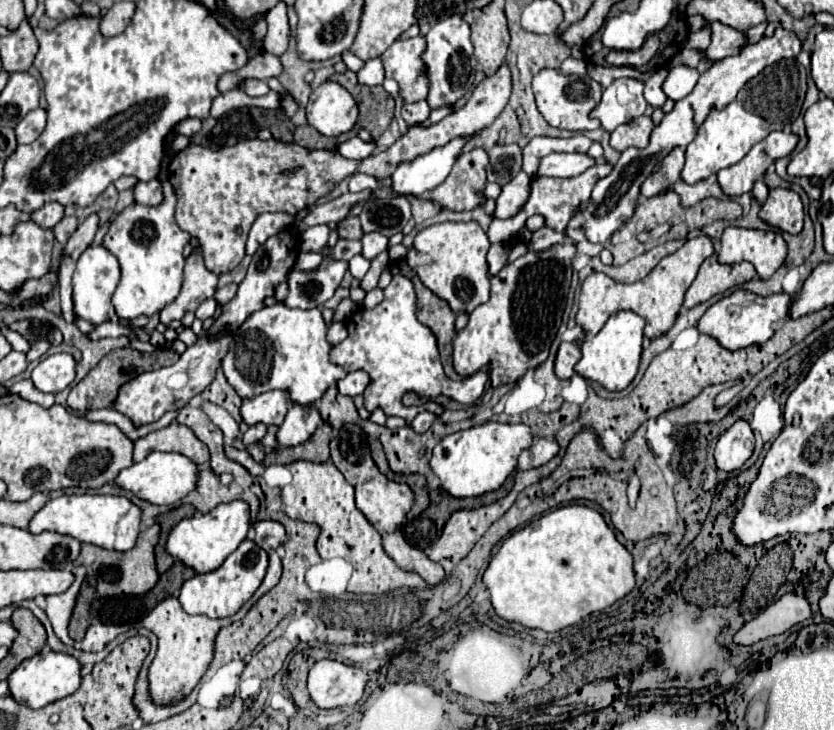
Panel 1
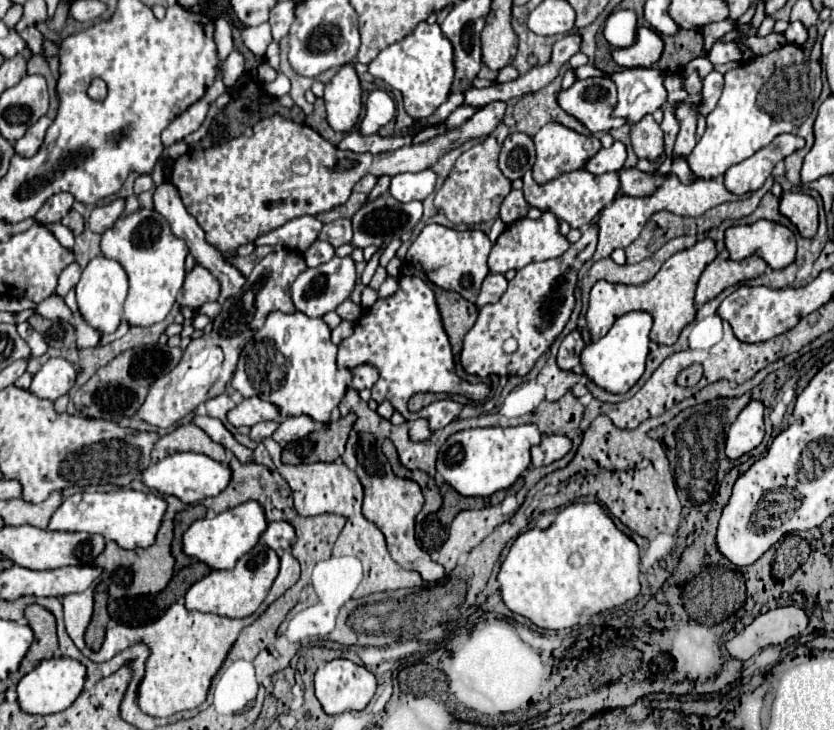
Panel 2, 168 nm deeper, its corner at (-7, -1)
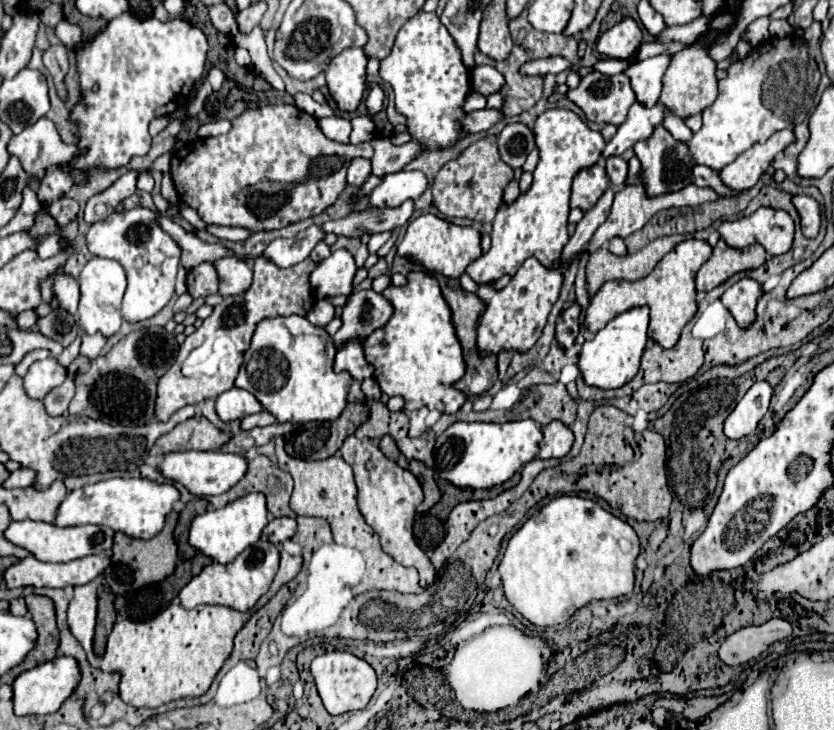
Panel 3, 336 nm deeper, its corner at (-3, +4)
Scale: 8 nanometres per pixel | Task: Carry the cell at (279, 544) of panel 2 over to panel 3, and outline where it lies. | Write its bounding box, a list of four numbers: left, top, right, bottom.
[262,518,296,546]

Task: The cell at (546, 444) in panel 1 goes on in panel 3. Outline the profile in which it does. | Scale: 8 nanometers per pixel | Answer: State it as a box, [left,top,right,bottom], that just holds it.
[538,420,574,458]

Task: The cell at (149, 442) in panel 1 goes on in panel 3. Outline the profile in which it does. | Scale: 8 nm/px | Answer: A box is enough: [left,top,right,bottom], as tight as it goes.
[150,418,230,456]

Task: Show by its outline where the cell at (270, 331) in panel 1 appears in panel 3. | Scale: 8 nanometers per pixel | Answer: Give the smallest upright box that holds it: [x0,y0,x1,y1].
[236,316,352,424]

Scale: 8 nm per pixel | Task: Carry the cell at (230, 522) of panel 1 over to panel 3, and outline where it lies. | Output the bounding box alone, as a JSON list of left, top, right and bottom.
[190,492,268,564]

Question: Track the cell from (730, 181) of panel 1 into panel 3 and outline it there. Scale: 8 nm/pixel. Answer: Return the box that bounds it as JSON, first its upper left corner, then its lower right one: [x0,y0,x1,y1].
[720,128,796,192]

